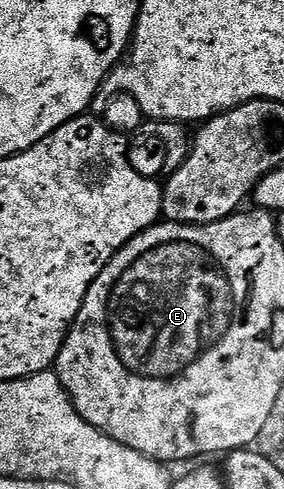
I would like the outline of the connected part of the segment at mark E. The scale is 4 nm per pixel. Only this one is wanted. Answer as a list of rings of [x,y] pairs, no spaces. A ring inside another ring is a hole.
[[[175,240],[150,250],[150,254],[142,254],[142,258],[138,258],[138,262],[134,262],[134,266],[130,266],[130,270],[126,270],[126,274],[122,274],[122,278],[116,284],[116,288],[108,300],[108,326],[112,330],[112,341],[117,354],[122,358],[125,366],[134,374],[152,376],[155,380],[170,380],[177,376],[179,372],[186,371],[195,362],[196,357],[200,355],[202,351],[202,333],[209,311],[214,303],[214,293],[218,288],[218,279],[216,280],[214,273],[200,272],[200,256],[202,257],[202,250],[196,244],[191,244],[185,240]]]

